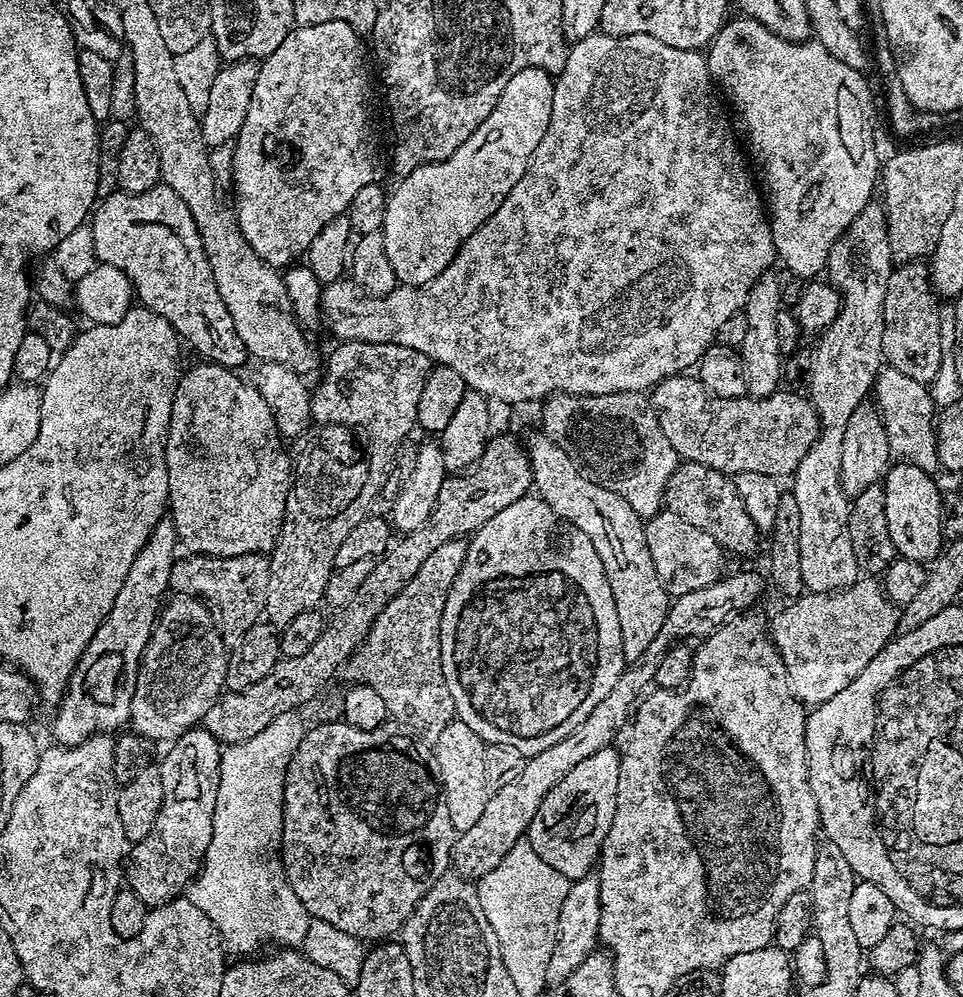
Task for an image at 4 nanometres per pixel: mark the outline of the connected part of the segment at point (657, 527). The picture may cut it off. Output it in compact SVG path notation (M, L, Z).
M661 510L657 516L647 517L644 529L646 546L650 546L650 558L654 558L654 570L658 570L658 578L669 597L675 598L710 586L725 571L724 549L705 530L698 530L678 514Z

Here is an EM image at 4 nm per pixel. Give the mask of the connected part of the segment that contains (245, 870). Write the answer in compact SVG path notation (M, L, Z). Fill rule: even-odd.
M296 710L286 714L278 714L278 718L274 718L274 722L270 722L270 726L266 726L266 730L262 730L262 734L254 734L254 738L246 738L246 742L227 745L220 753L220 798L216 811L212 813L212 841L206 850L200 871L197 872L195 880L186 889L186 895L190 902L194 902L194 906L198 906L198 910L202 910L202 914L206 914L206 918L210 918L210 922L214 922L214 926L220 932L220 938L225 945L229 949L237 948L240 954L255 953L252 951L259 944L266 943L267 940L276 944L272 946L300 946L303 945L306 938L306 926L310 917L306 906L302 906L298 894L294 894L284 873L284 862L280 859L280 831L284 825L284 775L288 769L290 758L294 754L294 750L298 750L306 731L306 723L304 724L300 715L301 713Z

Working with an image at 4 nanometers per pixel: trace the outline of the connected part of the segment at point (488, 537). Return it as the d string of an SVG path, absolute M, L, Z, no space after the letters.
M535 494L523 496L518 502L506 506L506 510L494 514L494 518L490 518L490 522L473 532L468 540L466 562L462 562L458 578L454 578L452 592L446 598L446 610L442 610L440 649L442 674L446 674L446 686L450 686L450 695L454 697L456 716L470 726L475 734L480 735L486 744L514 746L517 750L522 750L525 756L532 757L562 741L610 693L614 682L618 681L626 667L622 630L618 630L618 610L614 610L614 594L610 594L610 582L604 573L602 558L598 558L598 550L594 550L594 542L590 542L590 538L586 538L586 534L582 534L578 526L554 514L547 502Z

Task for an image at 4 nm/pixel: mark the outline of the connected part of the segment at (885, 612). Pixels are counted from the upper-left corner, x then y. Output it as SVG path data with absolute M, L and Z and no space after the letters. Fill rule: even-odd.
M858 578L841 592L808 592L785 603L786 606L770 620L770 639L780 651L786 666L792 693L805 706L815 706L834 698L838 690L846 690L888 641L897 635L901 609L892 603L884 585L876 578Z

